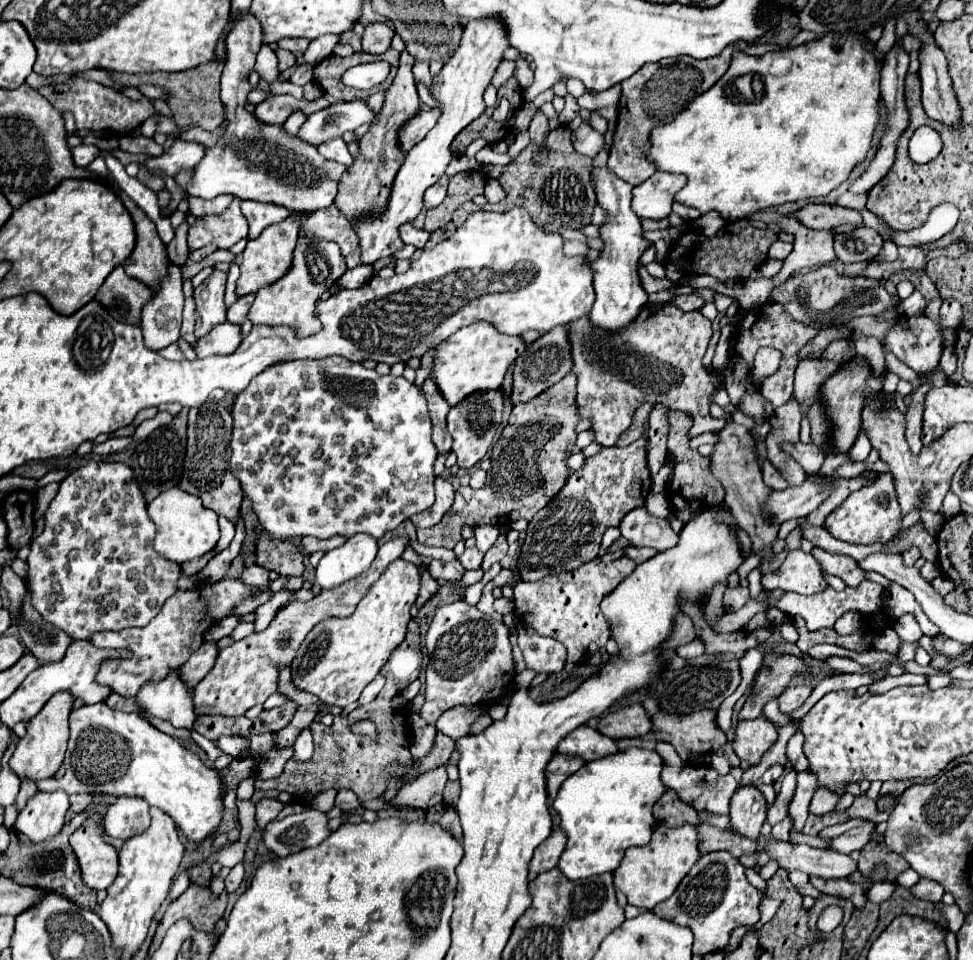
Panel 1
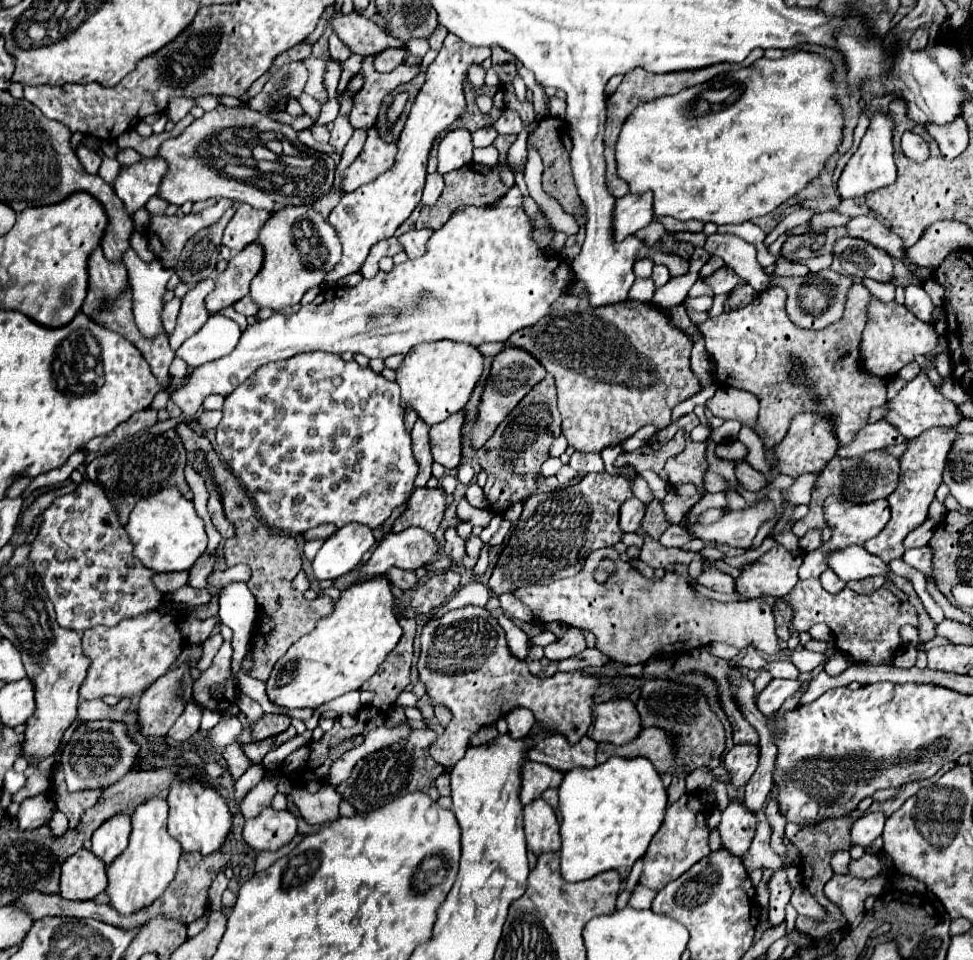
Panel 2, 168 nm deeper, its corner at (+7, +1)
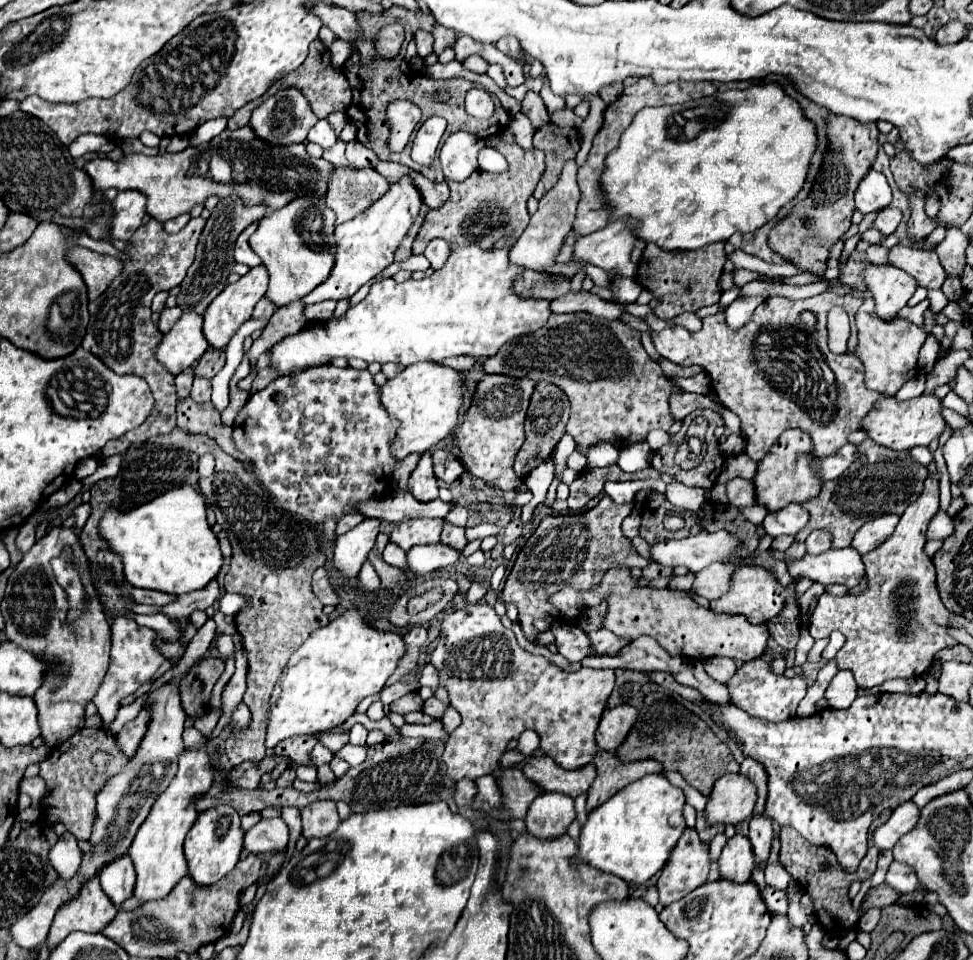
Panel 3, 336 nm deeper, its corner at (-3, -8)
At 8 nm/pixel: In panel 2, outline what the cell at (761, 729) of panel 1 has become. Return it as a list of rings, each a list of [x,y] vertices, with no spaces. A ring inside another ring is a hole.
[[[733,745],[733,749],[727,751],[725,755],[725,765],[731,771],[731,783],[735,789],[743,787],[745,781],[751,779],[759,765],[759,747],[757,745]]]

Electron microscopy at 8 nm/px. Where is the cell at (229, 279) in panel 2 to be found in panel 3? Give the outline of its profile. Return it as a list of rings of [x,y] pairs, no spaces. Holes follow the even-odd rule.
[[[257,266],[253,270],[249,270],[247,276],[239,278],[239,282],[225,286],[225,290],[207,306],[205,314],[203,314],[203,336],[207,338],[211,348],[225,348],[231,340],[231,336],[237,332],[237,328],[247,322],[251,318],[251,312],[255,308],[255,304],[265,296],[267,290],[267,270],[263,266]]]

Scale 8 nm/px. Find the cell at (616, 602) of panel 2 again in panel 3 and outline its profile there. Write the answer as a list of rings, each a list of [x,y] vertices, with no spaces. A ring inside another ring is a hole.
[[[611,568],[595,590],[577,592],[565,586],[561,592],[551,596],[551,604],[559,610],[559,618],[563,622],[575,622],[585,608],[597,606],[605,600],[609,604],[609,612],[603,620],[603,628],[631,640],[641,634],[653,636],[671,656],[685,656],[697,660],[705,660],[711,656],[727,656],[735,662],[747,662],[763,656],[769,638],[765,624],[751,626],[743,616],[715,614],[713,610],[695,604],[681,590],[653,590],[647,586],[637,588],[635,584],[637,582],[631,578],[631,572],[627,568]]]

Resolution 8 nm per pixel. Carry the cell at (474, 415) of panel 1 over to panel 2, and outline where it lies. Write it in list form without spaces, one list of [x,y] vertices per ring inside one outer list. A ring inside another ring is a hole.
[[[465,409],[453,413],[445,421],[431,427],[431,453],[433,459],[447,469],[457,469],[461,461],[461,431],[465,425]]]

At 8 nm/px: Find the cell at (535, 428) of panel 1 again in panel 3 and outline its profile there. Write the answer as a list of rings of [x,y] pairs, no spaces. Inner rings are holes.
[[[537,382],[535,384],[535,394],[531,394],[531,404],[527,410],[527,420],[525,420],[525,434],[527,440],[521,446],[521,450],[515,456],[515,472],[519,478],[525,478],[533,468],[537,468],[557,446],[565,432],[565,424],[569,420],[569,400],[563,390],[559,390],[555,384],[549,382]]]

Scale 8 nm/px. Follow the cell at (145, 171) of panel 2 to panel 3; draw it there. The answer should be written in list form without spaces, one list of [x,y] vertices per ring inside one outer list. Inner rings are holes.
[[[123,190],[111,202],[111,240],[129,240],[145,216],[145,196],[137,190]]]

